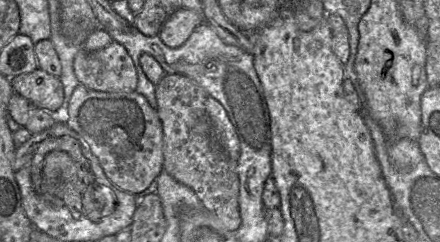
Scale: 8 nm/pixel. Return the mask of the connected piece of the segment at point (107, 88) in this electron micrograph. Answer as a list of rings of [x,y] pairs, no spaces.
[[[114,40],[105,48],[95,51],[81,48],[74,57],[73,68],[78,81],[91,90],[101,92],[136,91],[138,74],[133,60],[126,48]]]

